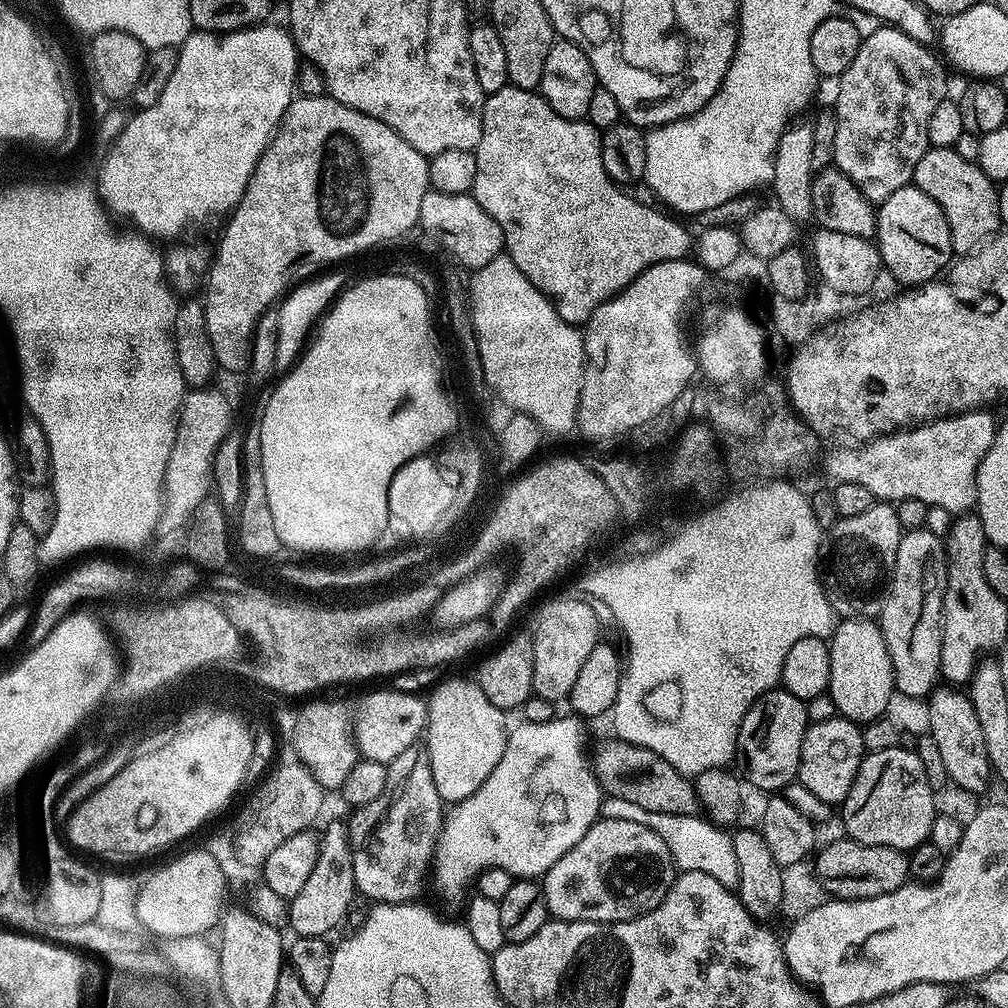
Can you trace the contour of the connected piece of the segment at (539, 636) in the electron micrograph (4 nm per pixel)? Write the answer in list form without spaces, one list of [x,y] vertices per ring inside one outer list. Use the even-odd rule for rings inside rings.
[[[560,596],[557,600],[546,601],[536,612],[536,632],[531,633],[534,646],[532,691],[538,698],[553,702],[567,701],[590,650],[601,643],[600,620],[591,608],[593,605],[587,599],[584,600],[576,596]]]

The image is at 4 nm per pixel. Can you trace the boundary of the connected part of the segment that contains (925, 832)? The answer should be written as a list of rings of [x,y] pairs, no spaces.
[[[897,746],[890,750],[869,752],[858,766],[858,774],[850,786],[850,794],[846,794],[842,805],[844,828],[848,831],[845,833],[859,844],[897,848],[899,852],[907,853],[929,839],[931,824],[938,813],[935,799],[937,797],[930,782],[926,782],[926,770],[922,770],[922,762],[915,750]]]

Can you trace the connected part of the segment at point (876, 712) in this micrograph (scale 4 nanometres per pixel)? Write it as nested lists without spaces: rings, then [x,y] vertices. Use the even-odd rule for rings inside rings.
[[[844,618],[837,623],[830,637],[830,682],[828,692],[834,698],[837,713],[846,720],[853,720],[861,726],[871,724],[873,720],[881,719],[888,708],[888,703],[894,697],[892,683],[892,663],[886,650],[884,635],[879,623],[872,618]]]

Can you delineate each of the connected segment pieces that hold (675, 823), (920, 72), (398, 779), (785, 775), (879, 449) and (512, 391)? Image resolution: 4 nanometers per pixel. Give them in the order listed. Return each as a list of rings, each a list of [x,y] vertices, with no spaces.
[[[640,812],[638,819],[648,828],[653,828],[662,842],[670,846],[670,854],[680,872],[710,874],[710,878],[718,878],[722,886],[735,889],[738,882],[738,858],[734,858],[732,837],[727,831],[717,830],[712,821],[703,815],[663,816],[653,812]]]
[[[881,26],[877,32],[863,37],[854,62],[838,77],[840,89],[836,92],[834,115],[837,134],[834,139],[833,161],[835,167],[845,172],[862,190],[873,205],[883,204],[894,190],[902,190],[912,184],[912,175],[918,166],[918,158],[930,145],[926,134],[926,122],[934,114],[934,106],[949,95],[948,76],[931,47],[914,42],[896,28]]]
[[[415,744],[410,750],[402,750],[402,754],[398,754],[398,758],[387,765],[386,790],[374,802],[355,809],[351,813],[352,821],[348,820],[346,824],[352,844],[354,878],[357,893],[361,897],[364,895],[368,902],[410,904],[423,897],[420,895],[424,892],[424,879],[428,876],[428,868],[430,872],[434,864],[446,808],[438,794],[438,786],[434,786],[427,747]]]
[[[780,686],[773,688],[771,692],[762,694],[762,698],[758,698],[758,702],[754,702],[754,706],[750,706],[746,718],[742,718],[742,726],[738,730],[736,750],[738,760],[744,763],[743,779],[747,783],[749,780],[754,787],[761,788],[764,794],[779,793],[787,784],[793,783],[800,774],[802,738],[806,734],[808,726],[805,701],[794,698],[794,694],[785,692]]]
[[[991,411],[961,412],[878,436],[859,450],[852,450],[856,452],[834,453],[828,460],[828,470],[833,481],[858,482],[880,502],[918,498],[918,502],[942,506],[954,514],[971,513],[976,506],[976,475],[998,429],[998,420],[988,412]]]
[[[501,254],[495,256],[490,262],[486,262],[486,266],[475,269],[470,276],[470,313],[472,316],[473,329],[476,332],[478,353],[481,354],[482,370],[485,371],[485,382],[497,397],[501,396],[510,409],[516,412],[524,412],[526,415],[532,416],[540,424],[545,433],[550,432],[568,432],[571,428],[577,427],[576,415],[578,414],[578,406],[580,405],[580,395],[582,394],[582,382],[584,381],[584,333],[579,327],[570,322],[566,322],[558,314],[555,303],[549,297],[540,292],[526,278],[526,274],[522,274],[522,270],[518,270],[518,266],[514,266],[514,262],[507,256]]]

